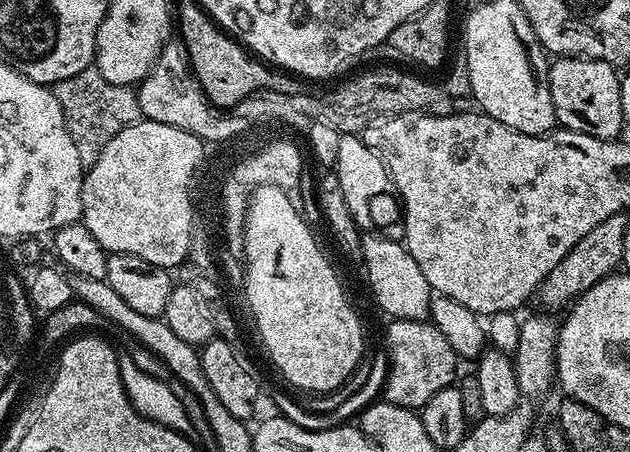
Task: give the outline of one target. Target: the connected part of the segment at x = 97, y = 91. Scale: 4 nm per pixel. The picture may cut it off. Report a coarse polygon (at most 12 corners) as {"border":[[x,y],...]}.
{"border":[[97,67],[52,90],[86,167],[142,117]]}

